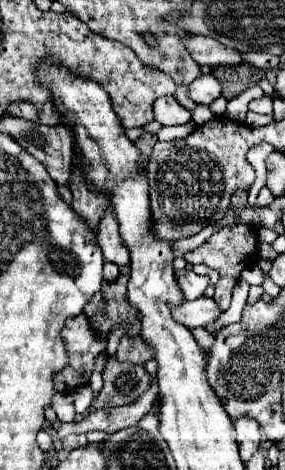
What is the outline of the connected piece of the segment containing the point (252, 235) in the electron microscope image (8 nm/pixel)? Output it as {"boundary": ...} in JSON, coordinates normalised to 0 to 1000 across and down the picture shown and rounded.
{"boundary":[[[828,472],[821,481],[779,481],[772,489],[758,489],[709,523],[667,532],[646,540],[646,553],[660,562],[716,562],[744,574],[758,574],[772,583],[772,596],[758,604],[758,621],[751,621],[751,643],[765,647],[772,660],[793,660],[807,651],[807,634],[814,634],[814,613],[828,609],[828,600],[842,596],[842,579],[856,570],[877,570],[898,562],[905,553],[905,511],[898,511],[898,489],[877,477],[849,477]]]}

